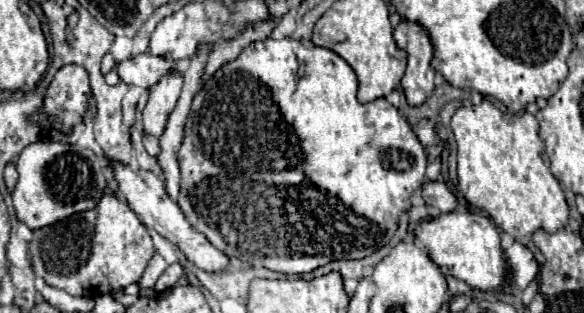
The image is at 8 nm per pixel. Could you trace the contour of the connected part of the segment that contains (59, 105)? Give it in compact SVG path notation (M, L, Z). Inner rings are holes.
M66 64L50 82L42 112L46 116L56 116L54 126L66 134L72 134L72 128L82 122L88 98L88 72L78 64Z

